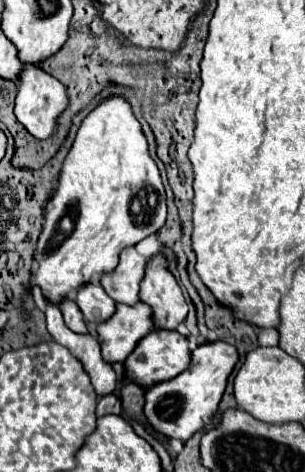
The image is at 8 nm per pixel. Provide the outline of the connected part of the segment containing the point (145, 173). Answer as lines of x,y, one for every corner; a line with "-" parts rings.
119,96
109,98
109,100
101,102
101,104
83,120
83,124
81,124
81,128
79,128
79,132
77,132
77,138
75,138
75,142
73,142
73,146
71,146
71,150
69,150
65,162
63,162
63,168
61,168
61,174
59,174
59,186
57,186
57,190
55,190
55,194
53,194
53,198
51,198
51,206
49,206
47,212
45,212
43,230
41,230
41,234
39,234
37,250
35,250
35,256
33,256
35,266
33,266
33,270
31,270
31,278
29,278
29,282
25,284
25,288
31,290
31,288
37,286
37,288
41,288
45,300
49,300
51,304
61,304
63,300
71,298
71,294
77,292
81,286
91,284
91,282
99,282
99,278
101,278
103,274
113,272
113,270
117,268
117,264
119,264
119,254
121,254
121,250
127,248
127,246
135,246
137,242
141,242
143,238
151,236
151,234
157,234
157,232
161,230
161,226
165,224
165,218
167,218
165,188
163,188
163,184
161,184
161,176
159,176
157,164
155,164
153,158
149,156
147,140
145,140
145,136
143,136
143,132
141,132
141,126
139,126
139,122
135,120
135,116
133,116
131,106
127,104
127,100
123,100
123,98
119,98

